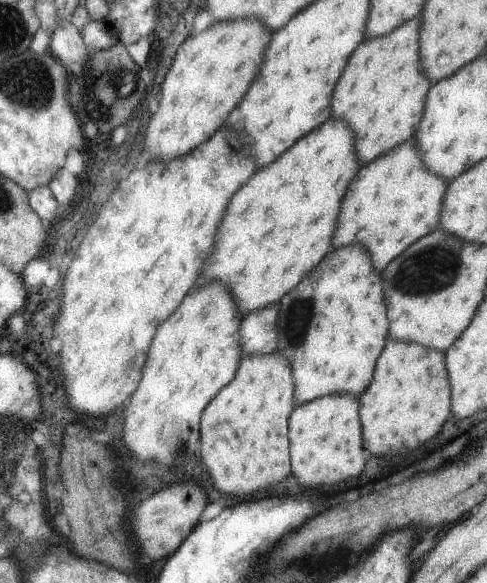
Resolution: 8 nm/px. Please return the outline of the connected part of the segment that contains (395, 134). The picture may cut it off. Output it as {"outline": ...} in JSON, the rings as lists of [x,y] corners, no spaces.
{"outline":[[[408,20],[390,34],[364,42],[356,54],[352,53],[348,70],[344,70],[344,82],[340,82],[336,102],[332,102],[332,116],[348,118],[348,122],[356,126],[364,164],[414,138],[423,120],[432,82],[422,72],[418,34],[420,20]]]}

